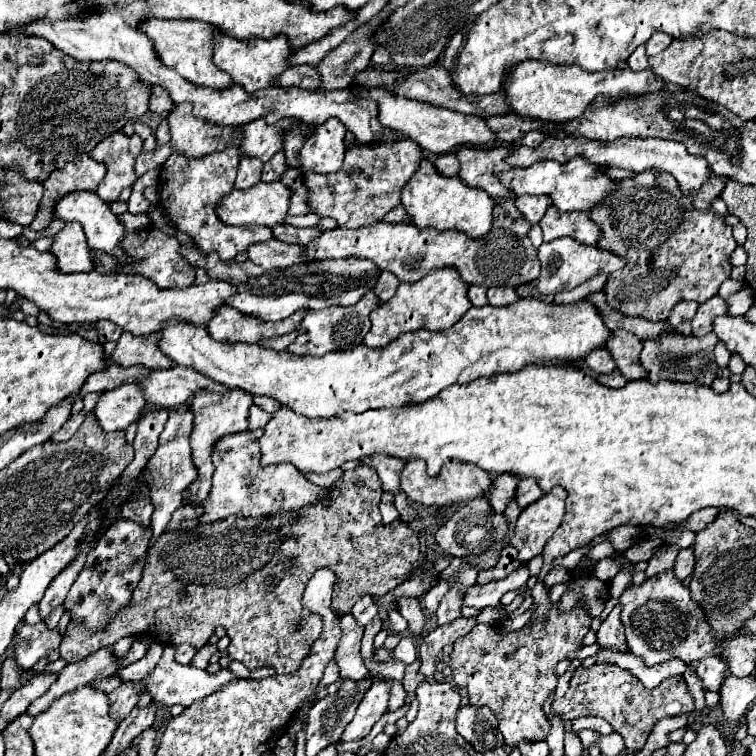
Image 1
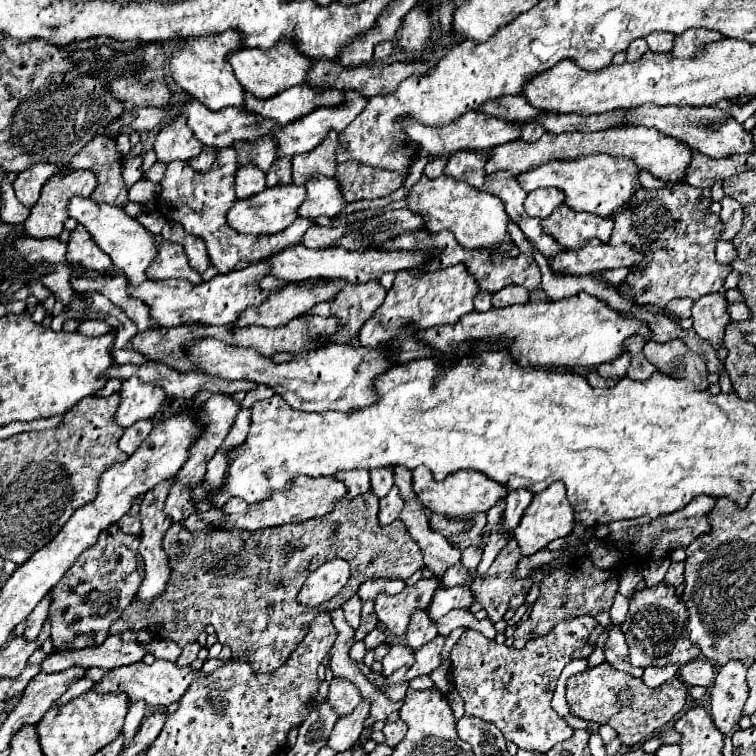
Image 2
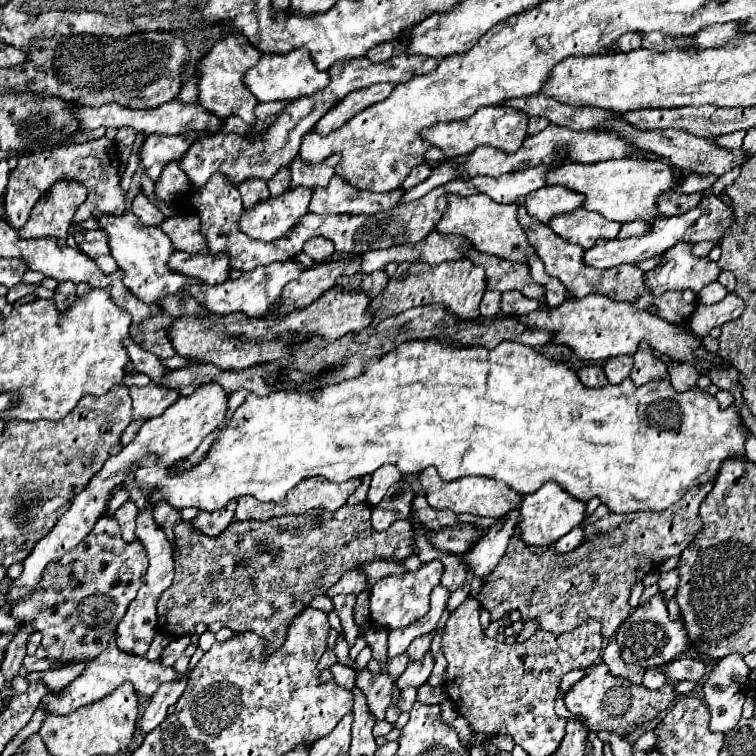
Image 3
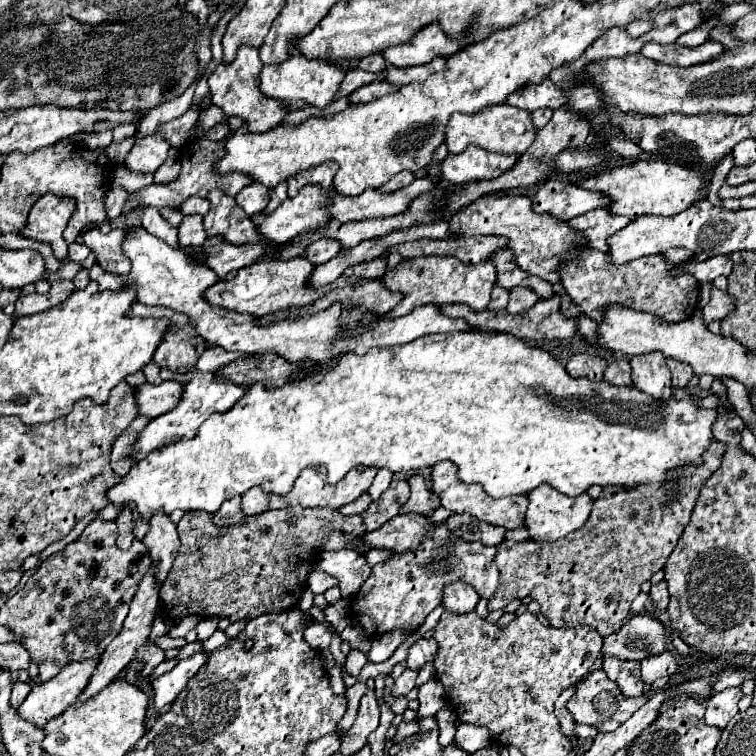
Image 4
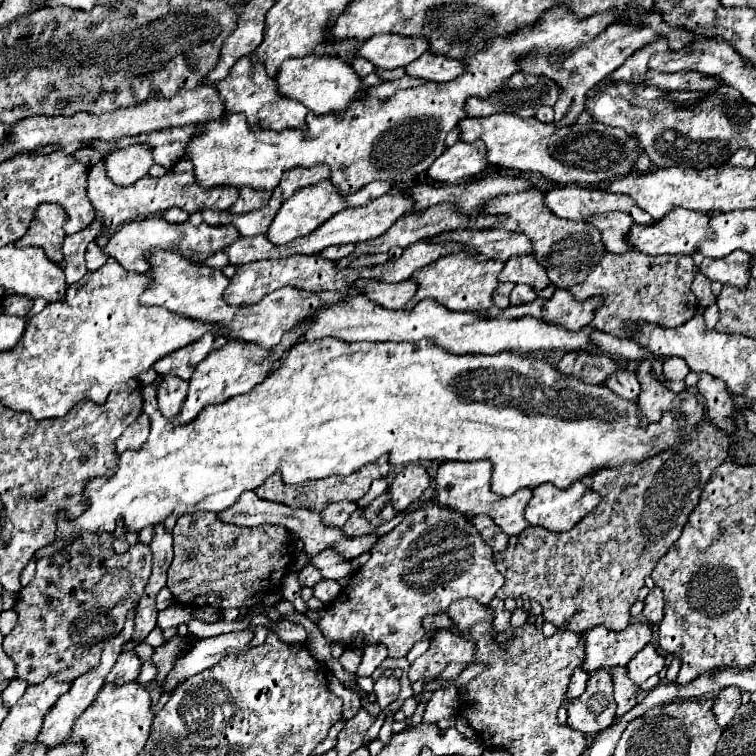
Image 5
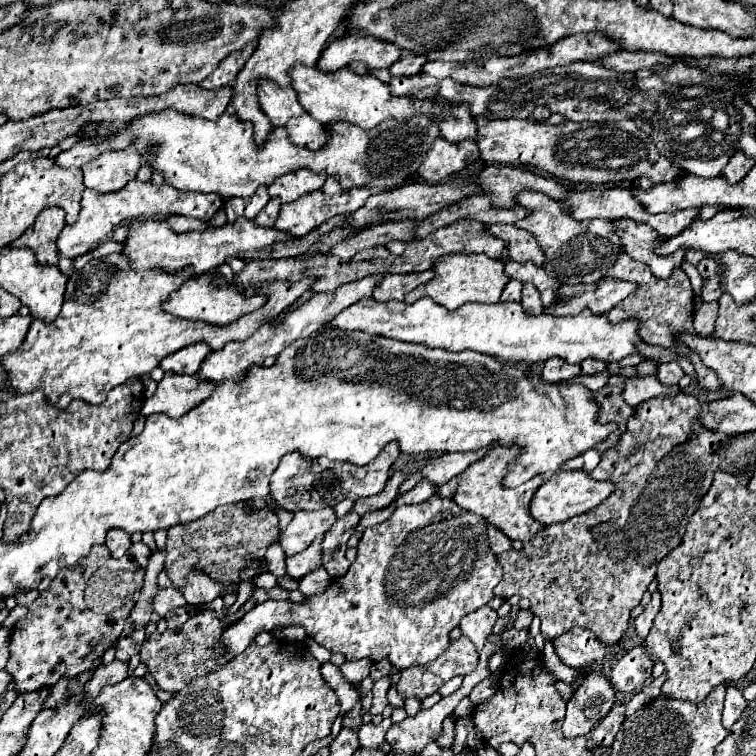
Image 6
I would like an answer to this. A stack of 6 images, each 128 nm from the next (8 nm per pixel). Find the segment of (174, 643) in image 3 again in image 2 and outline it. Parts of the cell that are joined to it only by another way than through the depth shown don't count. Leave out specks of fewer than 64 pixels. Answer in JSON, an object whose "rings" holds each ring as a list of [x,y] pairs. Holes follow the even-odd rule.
{"rings":[[[194,642],[194,644],[186,644],[186,646],[182,648],[182,654],[178,656],[176,664],[180,664],[180,666],[188,666],[188,664],[196,658],[198,650],[200,650],[200,644],[198,644],[198,642]]]}

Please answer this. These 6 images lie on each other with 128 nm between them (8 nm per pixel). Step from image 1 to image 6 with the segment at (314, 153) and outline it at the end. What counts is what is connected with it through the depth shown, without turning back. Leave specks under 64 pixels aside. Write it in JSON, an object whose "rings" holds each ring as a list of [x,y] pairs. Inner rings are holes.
{"rings":[[[304,168],[304,170],[288,172],[280,178],[276,178],[276,182],[272,186],[268,186],[268,194],[280,198],[282,202],[294,202],[302,194],[318,190],[324,184],[324,180],[326,180],[324,172],[316,174],[316,172]]]}

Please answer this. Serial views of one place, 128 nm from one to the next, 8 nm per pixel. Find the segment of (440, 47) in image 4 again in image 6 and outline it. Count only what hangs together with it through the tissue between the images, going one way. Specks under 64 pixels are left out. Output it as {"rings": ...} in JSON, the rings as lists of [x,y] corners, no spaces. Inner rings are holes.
{"rings":[[[346,34],[322,50],[316,66],[322,72],[336,72],[346,68],[350,62],[364,62],[368,68],[390,68],[400,54],[402,50],[398,46],[374,36]]]}

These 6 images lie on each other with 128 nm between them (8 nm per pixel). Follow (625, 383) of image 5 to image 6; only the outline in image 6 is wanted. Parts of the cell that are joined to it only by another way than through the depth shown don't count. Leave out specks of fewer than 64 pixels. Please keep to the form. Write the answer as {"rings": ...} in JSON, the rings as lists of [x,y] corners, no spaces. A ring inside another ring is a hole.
{"rings":[[[654,374],[644,378],[628,378],[624,388],[624,400],[634,408],[656,396],[678,396],[678,394],[680,394],[678,386],[662,386]]]}

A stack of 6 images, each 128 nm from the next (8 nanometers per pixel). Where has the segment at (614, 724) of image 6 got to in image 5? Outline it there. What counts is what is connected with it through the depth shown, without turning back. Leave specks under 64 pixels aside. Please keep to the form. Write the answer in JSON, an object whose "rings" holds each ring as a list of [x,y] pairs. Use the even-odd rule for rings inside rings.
{"rings":[[[612,668],[612,680],[614,680],[614,700],[618,704],[616,710],[616,722],[636,704],[636,696],[638,696],[638,688],[634,686],[634,682],[626,676],[626,668]]]}

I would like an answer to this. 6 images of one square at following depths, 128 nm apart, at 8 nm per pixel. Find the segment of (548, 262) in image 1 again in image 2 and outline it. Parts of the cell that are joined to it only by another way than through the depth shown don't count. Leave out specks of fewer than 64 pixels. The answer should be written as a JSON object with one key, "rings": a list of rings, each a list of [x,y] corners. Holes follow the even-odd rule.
{"rings":[[[590,240],[586,246],[578,250],[566,250],[564,254],[556,256],[552,262],[552,272],[582,276],[592,274],[596,270],[612,270],[620,266],[636,266],[640,260],[640,252],[630,244],[604,244],[600,240]]]}

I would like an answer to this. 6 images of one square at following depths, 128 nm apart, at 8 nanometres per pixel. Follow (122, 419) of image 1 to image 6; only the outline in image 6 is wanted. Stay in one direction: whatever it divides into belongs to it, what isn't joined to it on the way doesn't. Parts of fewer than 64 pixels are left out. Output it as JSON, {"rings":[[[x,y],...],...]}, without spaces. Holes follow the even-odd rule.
{"rings":[[[166,372],[158,382],[156,394],[146,400],[142,414],[150,416],[164,412],[168,416],[182,416],[184,412],[198,406],[206,396],[212,394],[216,384],[212,380],[200,380],[198,376],[184,376],[176,372]]]}

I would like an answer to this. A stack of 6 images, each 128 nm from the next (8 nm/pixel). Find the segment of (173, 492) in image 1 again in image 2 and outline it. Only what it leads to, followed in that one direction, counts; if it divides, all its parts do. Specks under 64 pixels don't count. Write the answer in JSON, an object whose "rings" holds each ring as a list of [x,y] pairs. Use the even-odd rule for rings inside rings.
{"rings":[[[168,480],[168,482],[162,482],[158,484],[156,488],[152,488],[144,498],[142,498],[142,504],[140,504],[140,522],[142,522],[142,534],[140,534],[140,554],[142,554],[142,560],[144,560],[144,570],[146,570],[146,576],[144,576],[144,582],[136,594],[136,600],[142,602],[142,604],[150,604],[152,600],[156,600],[158,596],[162,596],[162,592],[166,590],[168,586],[168,580],[170,580],[170,574],[172,574],[172,568],[170,568],[170,558],[168,554],[164,552],[162,548],[162,538],[166,534],[166,530],[170,528],[170,518],[164,514],[164,500],[168,496],[168,488],[172,486],[174,480]]]}

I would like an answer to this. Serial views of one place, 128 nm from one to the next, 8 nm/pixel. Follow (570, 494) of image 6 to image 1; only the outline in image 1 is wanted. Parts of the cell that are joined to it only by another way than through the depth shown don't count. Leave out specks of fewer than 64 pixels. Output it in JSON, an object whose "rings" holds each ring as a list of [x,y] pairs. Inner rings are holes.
{"rings":[[[556,486],[552,492],[544,494],[532,506],[524,508],[518,522],[516,532],[510,544],[518,550],[518,558],[528,562],[544,550],[544,544],[552,538],[564,518],[564,500],[566,490]]]}

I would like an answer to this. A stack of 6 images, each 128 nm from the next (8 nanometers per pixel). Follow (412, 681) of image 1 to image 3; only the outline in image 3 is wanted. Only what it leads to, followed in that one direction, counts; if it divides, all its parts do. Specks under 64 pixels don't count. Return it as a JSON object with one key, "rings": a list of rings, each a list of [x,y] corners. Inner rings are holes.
{"rings":[[[340,632],[338,634],[338,640],[336,640],[336,646],[334,646],[334,652],[336,652],[336,656],[338,656],[338,662],[340,664],[348,664],[348,644],[346,644],[346,640],[344,640],[344,634]],[[358,670],[356,672],[356,686],[364,692],[368,710],[374,716],[374,720],[384,720],[386,706],[390,704],[390,694],[394,680],[388,674],[370,674],[368,670]]]}

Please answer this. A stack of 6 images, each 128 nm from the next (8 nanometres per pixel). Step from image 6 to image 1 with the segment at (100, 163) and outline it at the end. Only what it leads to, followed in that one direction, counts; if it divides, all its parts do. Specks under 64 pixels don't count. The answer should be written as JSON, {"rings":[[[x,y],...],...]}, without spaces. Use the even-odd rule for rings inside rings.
{"rings":[[[186,102],[174,106],[174,110],[168,114],[168,126],[172,152],[186,158],[202,158],[210,152],[224,150],[226,146],[238,146],[230,136],[232,128],[206,124],[206,120],[192,116],[192,104]]]}

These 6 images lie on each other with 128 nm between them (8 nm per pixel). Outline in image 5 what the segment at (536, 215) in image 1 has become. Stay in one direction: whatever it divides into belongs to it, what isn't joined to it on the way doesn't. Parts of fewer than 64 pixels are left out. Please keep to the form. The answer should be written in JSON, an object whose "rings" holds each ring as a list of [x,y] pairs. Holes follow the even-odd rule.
{"rings":[[[556,186],[546,192],[546,206],[566,220],[586,220],[600,212],[628,212],[636,224],[652,224],[648,212],[636,208],[624,194],[612,194],[606,190],[588,190],[578,186]]]}

